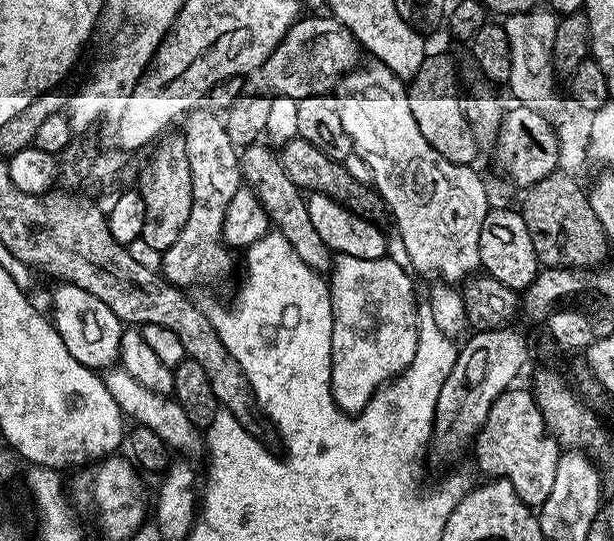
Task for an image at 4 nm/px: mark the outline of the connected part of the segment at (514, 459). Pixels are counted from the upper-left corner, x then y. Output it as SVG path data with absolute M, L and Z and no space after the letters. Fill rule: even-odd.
M509 389L493 401L493 409L489 409L489 417L485 417L485 425L474 440L473 452L480 469L487 474L484 476L509 480L528 507L539 509L552 492L561 444L547 430L534 394L515 390Z

